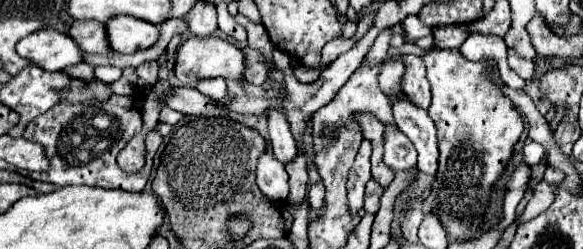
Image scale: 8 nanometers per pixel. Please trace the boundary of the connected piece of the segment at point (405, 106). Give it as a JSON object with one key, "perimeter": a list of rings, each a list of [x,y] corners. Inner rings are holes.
{"perimeter":[[[406,95],[394,99],[392,109],[398,129],[414,143],[418,151],[418,169],[422,173],[434,175],[438,167],[438,145],[436,145],[436,125],[434,121],[430,121],[428,111],[414,105]]]}

